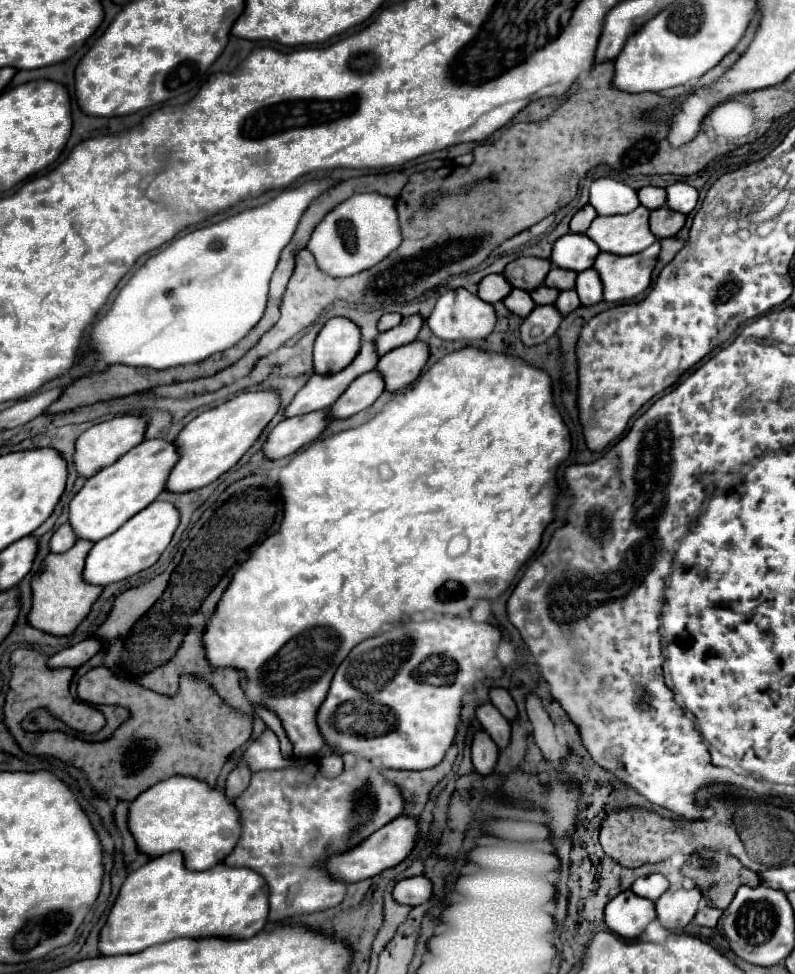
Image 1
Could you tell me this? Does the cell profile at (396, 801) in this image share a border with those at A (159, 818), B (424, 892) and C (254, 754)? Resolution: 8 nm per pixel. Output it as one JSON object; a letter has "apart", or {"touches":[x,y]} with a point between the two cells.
{"A":{"touches":[241,829]},"B":"apart","C":{"touches":[271,768]}}

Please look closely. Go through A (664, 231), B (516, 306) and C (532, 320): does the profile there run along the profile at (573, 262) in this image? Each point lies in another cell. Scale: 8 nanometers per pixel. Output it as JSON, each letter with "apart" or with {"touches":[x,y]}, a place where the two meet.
{"A":"apart","B":"apart","C":"apart"}

